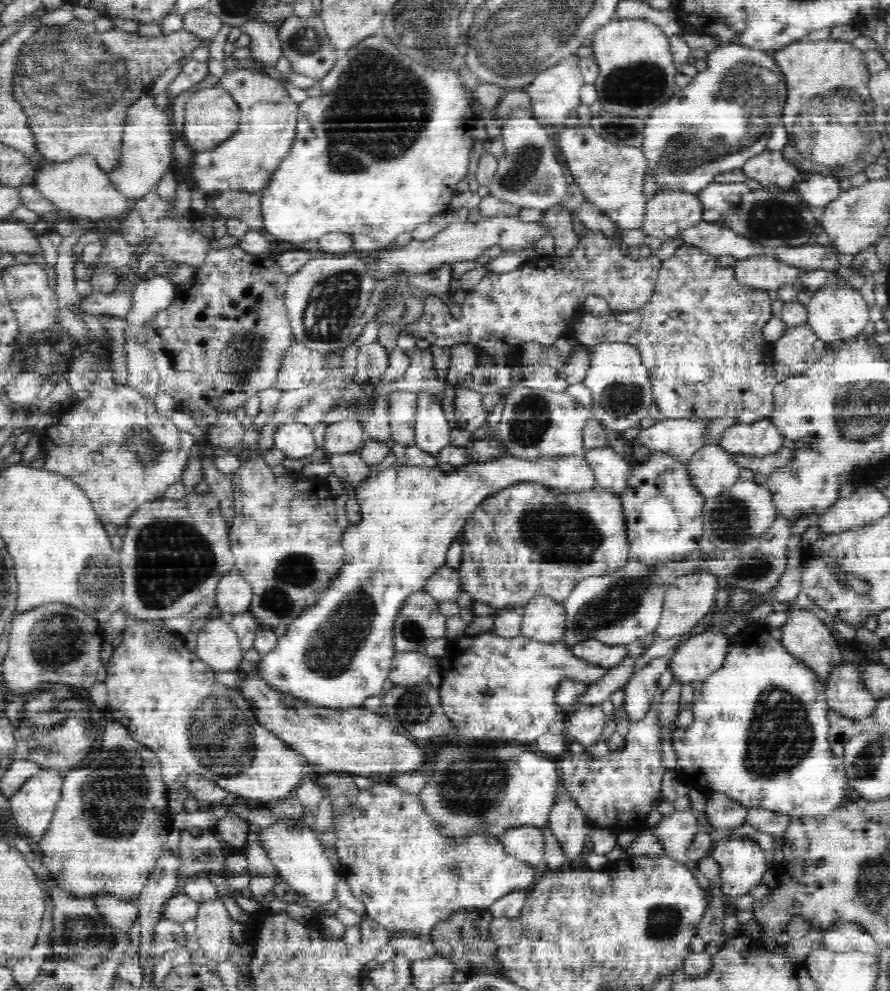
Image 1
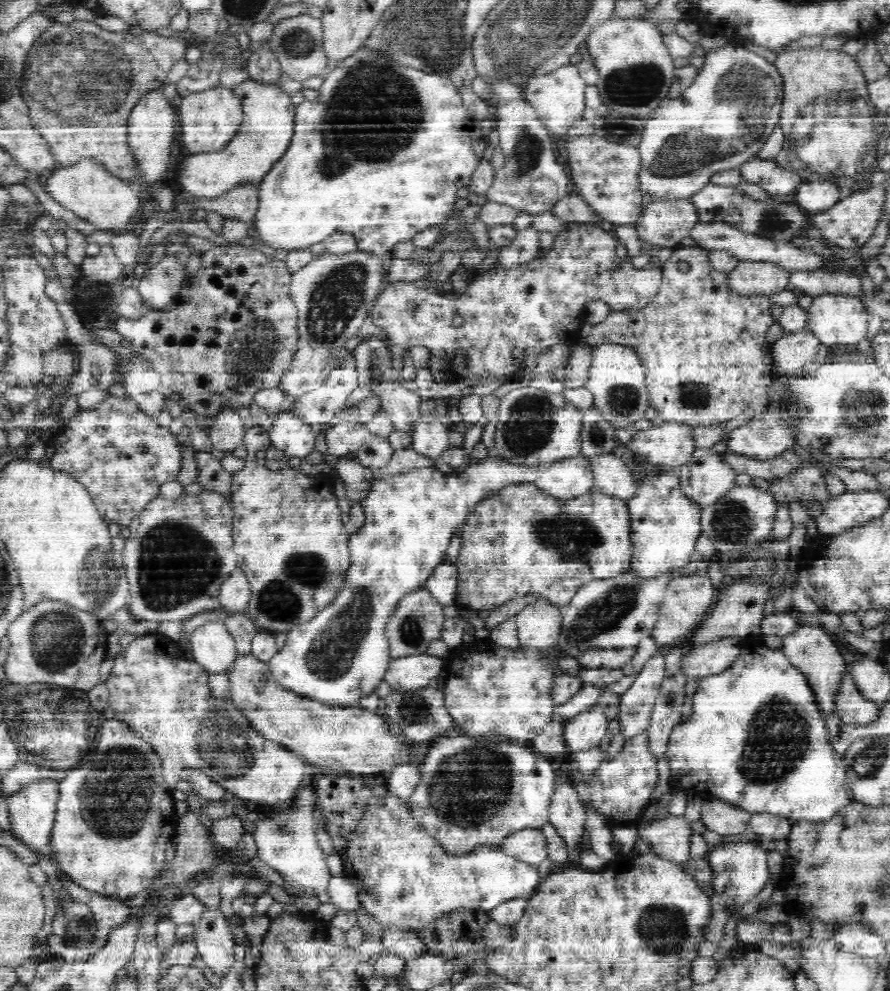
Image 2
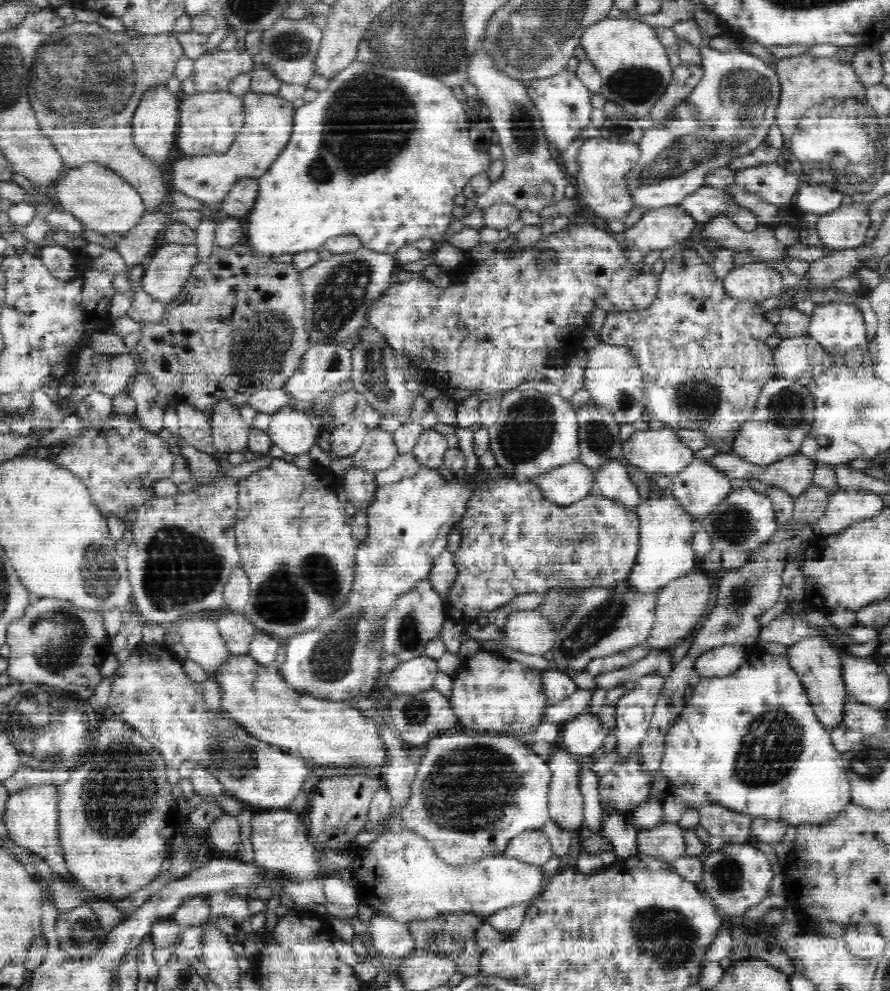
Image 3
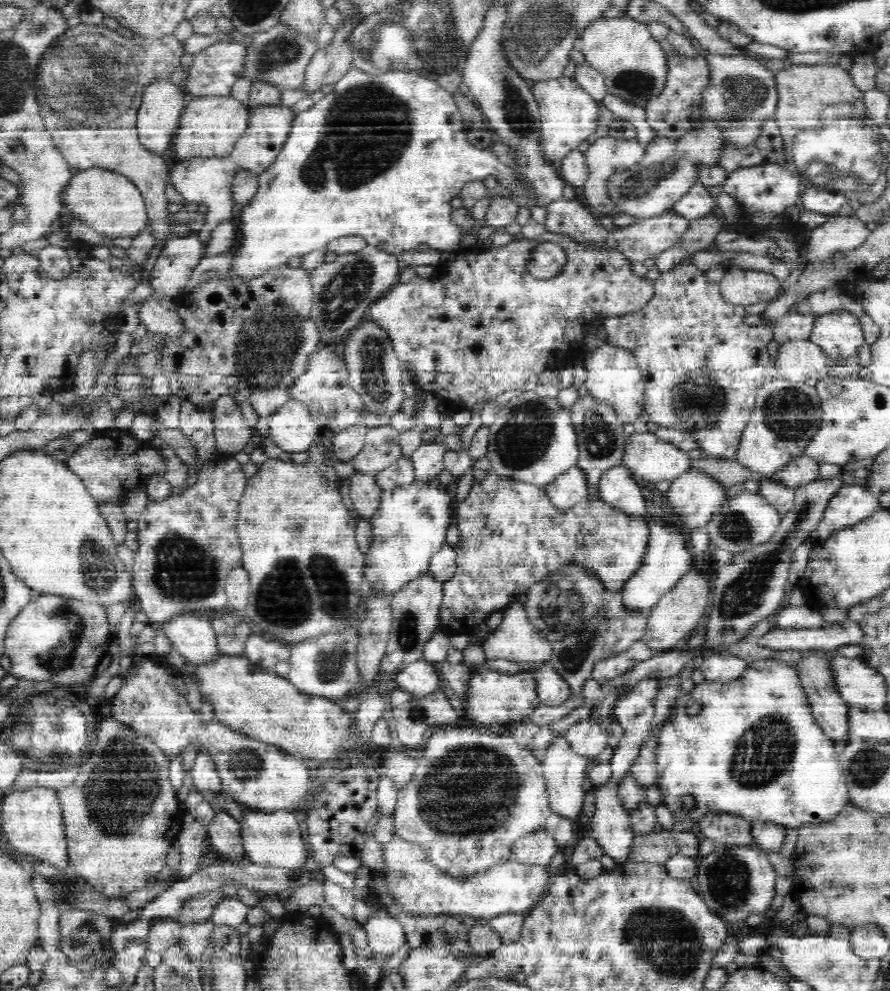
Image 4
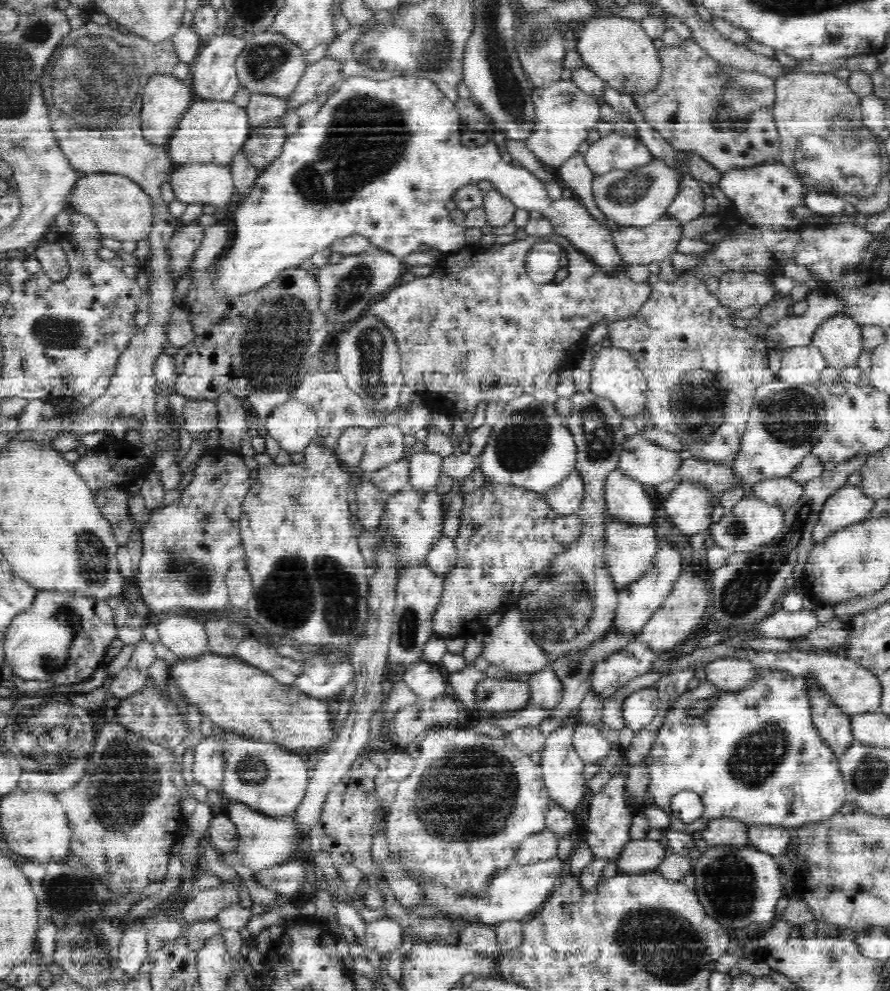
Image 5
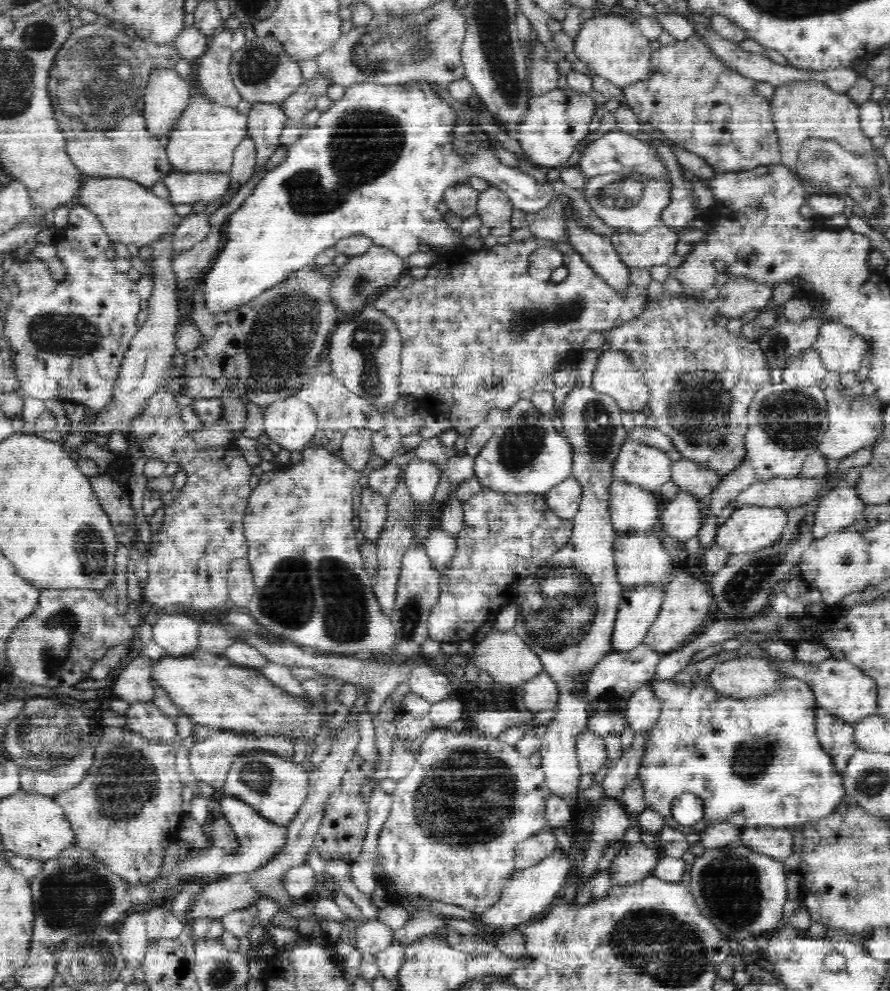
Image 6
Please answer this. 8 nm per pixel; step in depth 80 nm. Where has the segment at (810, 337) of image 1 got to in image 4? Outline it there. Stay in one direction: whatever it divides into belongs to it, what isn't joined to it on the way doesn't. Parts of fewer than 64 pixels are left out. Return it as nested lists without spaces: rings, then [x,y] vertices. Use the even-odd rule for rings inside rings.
[[[805,339],[784,342],[778,350],[775,366],[786,381],[802,382],[808,374],[828,364],[830,364],[830,358],[824,353],[824,349],[809,339]]]

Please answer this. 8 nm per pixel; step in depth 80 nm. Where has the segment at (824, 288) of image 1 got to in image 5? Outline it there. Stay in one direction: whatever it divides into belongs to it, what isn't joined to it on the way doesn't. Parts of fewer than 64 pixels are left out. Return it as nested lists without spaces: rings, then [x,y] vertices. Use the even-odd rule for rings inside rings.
[[[837,313],[817,327],[811,344],[822,352],[828,367],[840,370],[856,366],[862,342],[858,321],[845,313]]]

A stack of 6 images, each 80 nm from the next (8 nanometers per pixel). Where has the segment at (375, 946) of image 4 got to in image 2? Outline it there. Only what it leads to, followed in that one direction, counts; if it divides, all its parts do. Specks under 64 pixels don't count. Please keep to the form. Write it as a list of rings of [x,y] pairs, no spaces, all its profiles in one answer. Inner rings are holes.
[[[385,928],[386,934],[383,938],[383,945],[386,950],[399,956],[405,961],[420,958],[430,953],[427,944],[419,935],[398,929]]]

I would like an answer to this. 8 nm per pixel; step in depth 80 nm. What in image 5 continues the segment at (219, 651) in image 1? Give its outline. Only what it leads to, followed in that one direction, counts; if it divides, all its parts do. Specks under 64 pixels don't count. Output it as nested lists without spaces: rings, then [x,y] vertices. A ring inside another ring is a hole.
[[[172,615],[157,621],[157,631],[164,646],[181,660],[198,660],[209,652],[207,625],[188,616]]]

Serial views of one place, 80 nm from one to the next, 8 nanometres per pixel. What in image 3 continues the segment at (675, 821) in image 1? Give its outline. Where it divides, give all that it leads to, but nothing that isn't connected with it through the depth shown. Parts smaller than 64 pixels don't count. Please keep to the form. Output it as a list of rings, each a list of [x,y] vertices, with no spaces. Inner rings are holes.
[[[661,822],[657,826],[638,831],[639,853],[662,861],[678,862],[686,858],[686,840],[680,822]]]

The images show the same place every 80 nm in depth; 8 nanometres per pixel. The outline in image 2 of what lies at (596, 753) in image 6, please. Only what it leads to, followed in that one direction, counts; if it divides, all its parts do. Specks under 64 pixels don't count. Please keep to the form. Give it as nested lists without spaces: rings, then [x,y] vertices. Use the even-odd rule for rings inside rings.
[[[594,705],[564,721],[563,738],[569,754],[603,744],[607,739],[608,718]]]

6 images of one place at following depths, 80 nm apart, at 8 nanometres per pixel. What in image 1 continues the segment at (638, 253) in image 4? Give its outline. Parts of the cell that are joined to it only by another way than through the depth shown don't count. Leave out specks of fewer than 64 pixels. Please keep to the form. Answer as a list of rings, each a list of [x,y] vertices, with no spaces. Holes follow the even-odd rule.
[[[667,186],[660,187],[652,198],[647,200],[643,232],[660,238],[662,241],[678,238],[687,228],[703,221],[703,212],[704,207],[698,192],[688,192]]]

